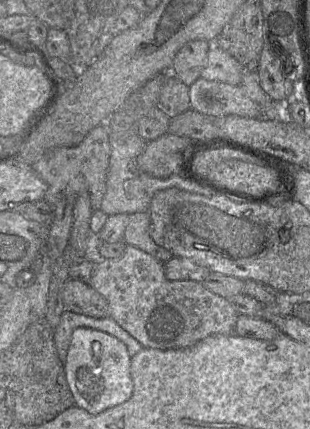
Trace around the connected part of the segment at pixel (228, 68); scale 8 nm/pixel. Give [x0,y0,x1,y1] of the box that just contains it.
[200,44,243,86]

